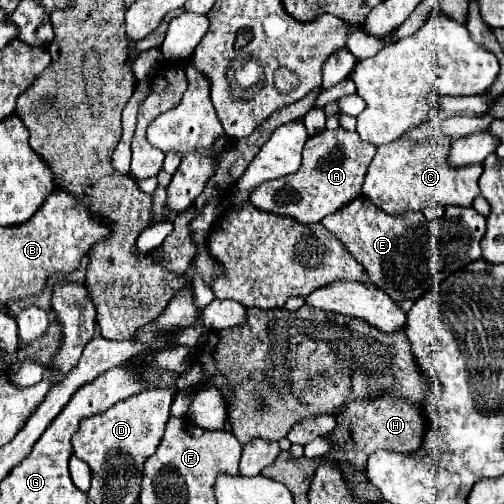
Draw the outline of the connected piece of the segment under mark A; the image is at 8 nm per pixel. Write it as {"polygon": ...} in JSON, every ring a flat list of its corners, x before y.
{"polygon":[[341,127,337,131,327,129,307,139,303,145,303,161,297,173,257,185,249,193,249,201,267,213,287,215,305,225,319,223,323,217,339,211,361,195,363,179,369,163,375,157,375,151,377,149,359,139,355,131,345,131]]}

